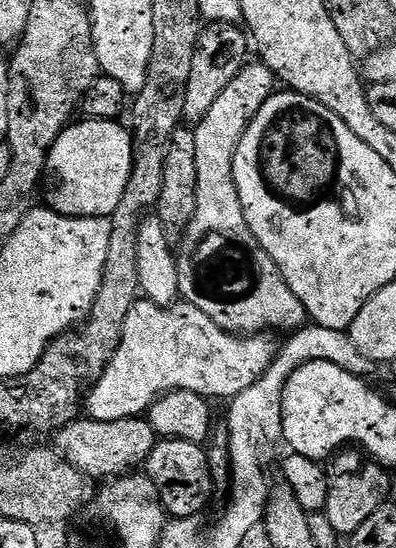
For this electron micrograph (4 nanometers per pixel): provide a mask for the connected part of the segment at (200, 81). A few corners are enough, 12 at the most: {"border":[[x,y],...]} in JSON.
{"border":[[237,24],[201,30],[183,120],[198,124],[244,68],[249,36]]}

